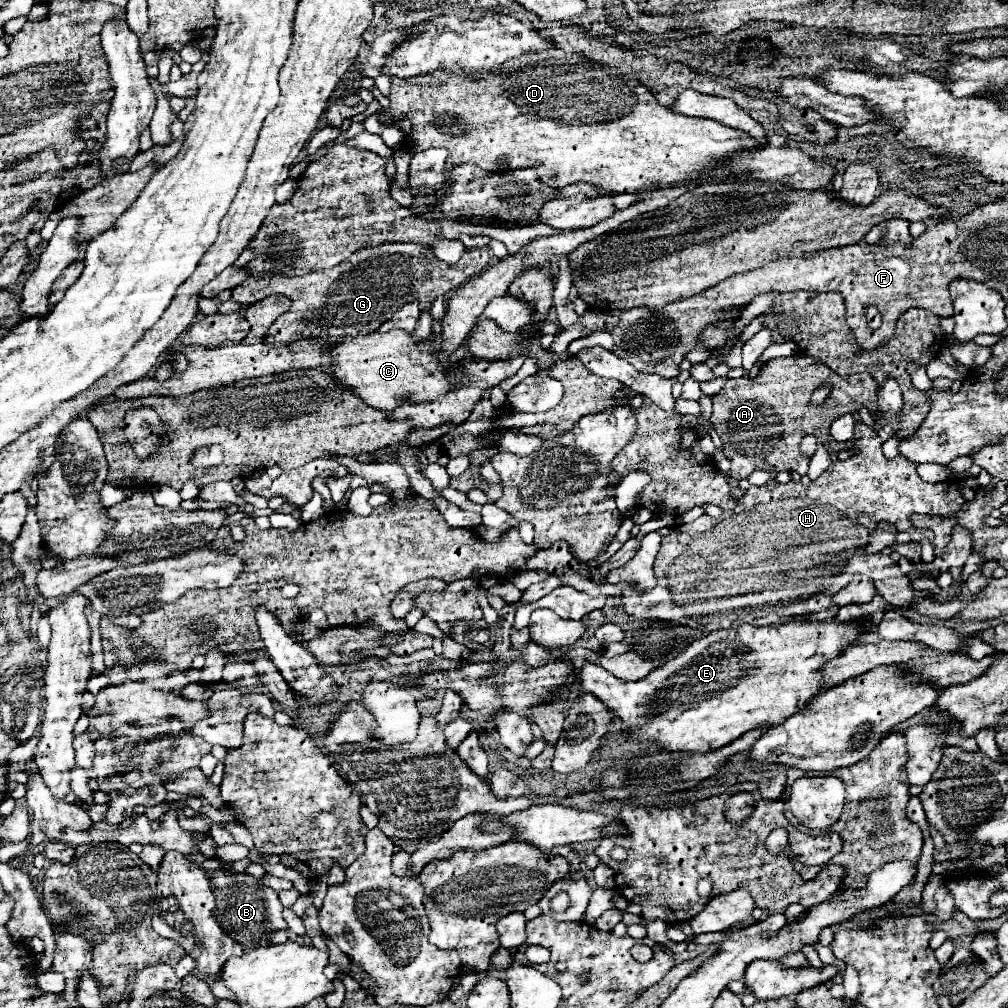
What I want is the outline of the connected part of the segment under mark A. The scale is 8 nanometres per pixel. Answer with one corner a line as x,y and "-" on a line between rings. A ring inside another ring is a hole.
774,358
768,360
758,374
756,382
748,378
728,380
724,388
712,396
714,412
712,426
722,440
722,448
726,458
732,462
730,476
734,480
748,478
754,470
764,472
797,472
801,476
807,474
810,458
800,452
800,442
806,434
818,438
822,446
828,448
830,424
844,414
854,414
860,406
866,406
873,417
878,413
876,402
878,385
874,378
864,372
842,378
834,374
824,364
814,364
810,368
800,368
796,358
-
822,382
832,382
830,398
822,406
812,406
810,396
-
868,400
868,402
866,402
-
875,408
875,413
874,410
-
800,458
800,460
798,460

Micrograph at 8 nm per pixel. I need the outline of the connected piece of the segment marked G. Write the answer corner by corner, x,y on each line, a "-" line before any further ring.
382,244
376,248
364,248
354,252
348,260
340,262
330,270
316,270
304,276
282,276
272,274
268,278
246,278
244,284
234,288
232,300
236,300
242,310
260,302
266,296
280,294
286,296
292,306
288,312
276,318
270,330
262,336
264,342
296,342
296,338
346,338
364,336
376,332
400,306
416,298
420,310
428,312
438,296
460,288
466,280
480,274
490,264
488,248
468,250
458,264
450,266
434,256
430,248
420,244

